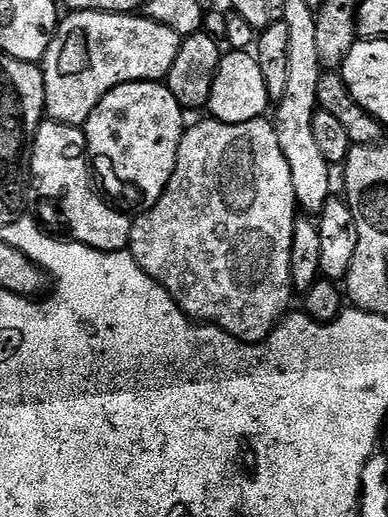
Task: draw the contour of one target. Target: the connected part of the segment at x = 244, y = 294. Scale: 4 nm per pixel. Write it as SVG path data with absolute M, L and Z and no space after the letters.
M206 119L184 131L169 186L158 206L144 211L140 215L143 217L134 221L129 251L150 276L170 292L192 321L206 322L241 341L257 344L275 331L292 307L291 251L297 191L293 188L289 162L283 157L278 142L276 125L270 119L240 124Z

